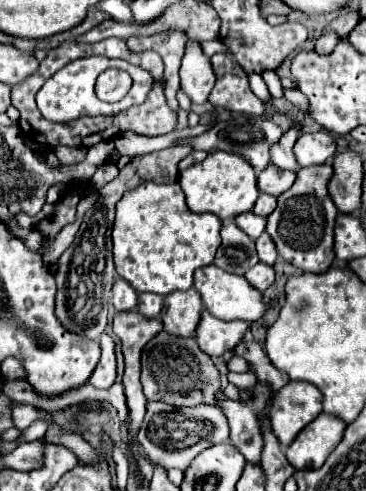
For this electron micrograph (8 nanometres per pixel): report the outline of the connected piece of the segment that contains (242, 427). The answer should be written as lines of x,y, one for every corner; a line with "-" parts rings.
257,383
255,387
251,387
251,395
247,401
231,401
227,399
223,393
219,393
219,399
223,399
223,413
229,421
229,439
233,443
233,447
253,465
259,465
261,461
261,451
263,451
263,433
261,433
261,413
267,407
271,395
271,387
267,383

